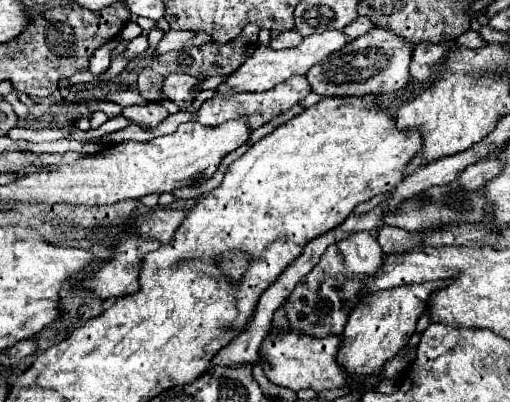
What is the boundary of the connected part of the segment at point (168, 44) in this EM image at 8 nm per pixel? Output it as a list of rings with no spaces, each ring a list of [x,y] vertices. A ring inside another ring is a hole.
[[[168,31],[164,35],[164,39],[160,41],[160,45],[156,47],[154,55],[162,55],[162,53],[168,53],[168,51],[174,51],[174,49],[184,49],[184,47],[190,47],[190,45],[204,45],[204,43],[210,43],[210,35],[202,35],[202,31]]]

